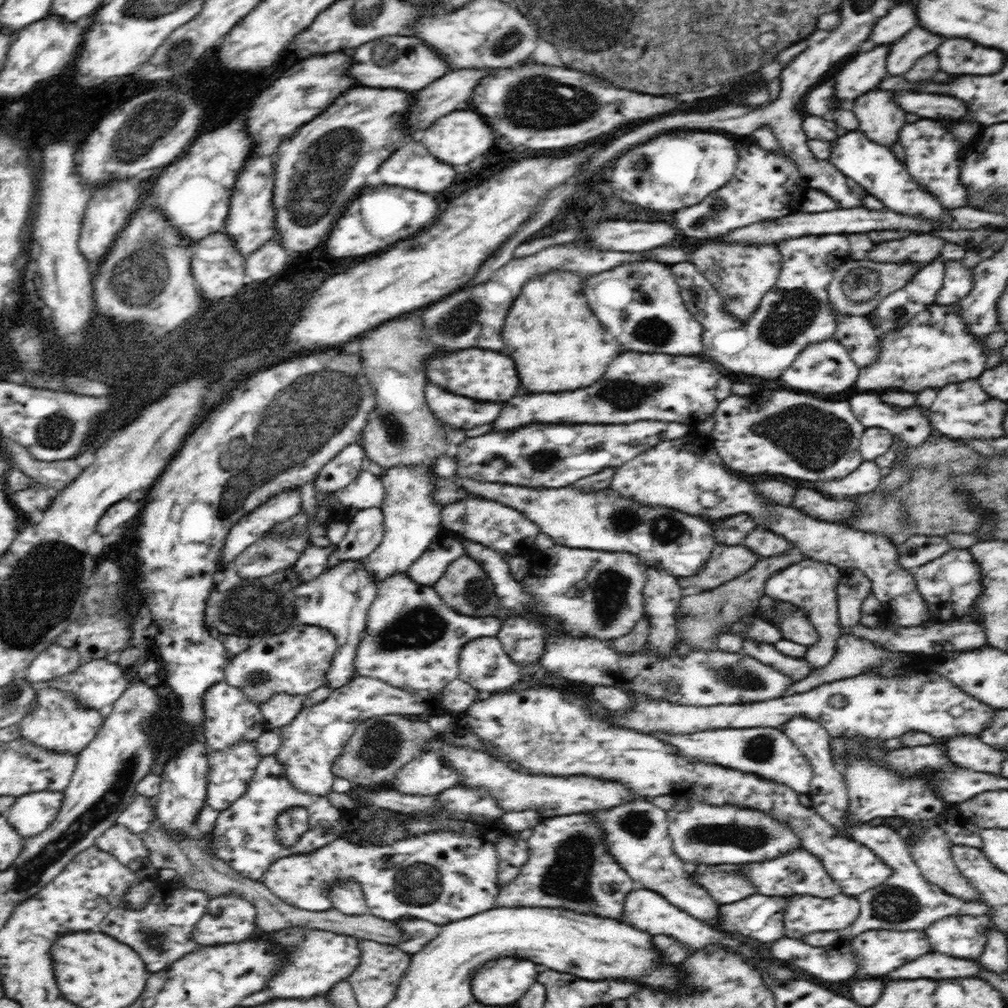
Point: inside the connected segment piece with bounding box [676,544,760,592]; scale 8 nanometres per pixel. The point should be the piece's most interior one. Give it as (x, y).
(726, 562)

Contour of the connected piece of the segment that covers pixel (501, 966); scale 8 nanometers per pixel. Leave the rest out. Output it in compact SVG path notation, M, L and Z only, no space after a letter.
M518 958L486 962L472 978L472 994L484 1006L508 1006L536 982L536 964Z

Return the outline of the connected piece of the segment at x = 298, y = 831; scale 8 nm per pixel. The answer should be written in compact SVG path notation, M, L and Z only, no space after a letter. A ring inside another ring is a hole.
M292 806L276 816L276 839L282 845L291 847L309 829L308 810Z

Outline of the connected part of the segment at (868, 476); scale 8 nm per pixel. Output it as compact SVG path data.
M864 461L854 472L840 480L828 480L817 486L818 491L834 498L863 496L878 488L883 477L882 468L875 461Z

